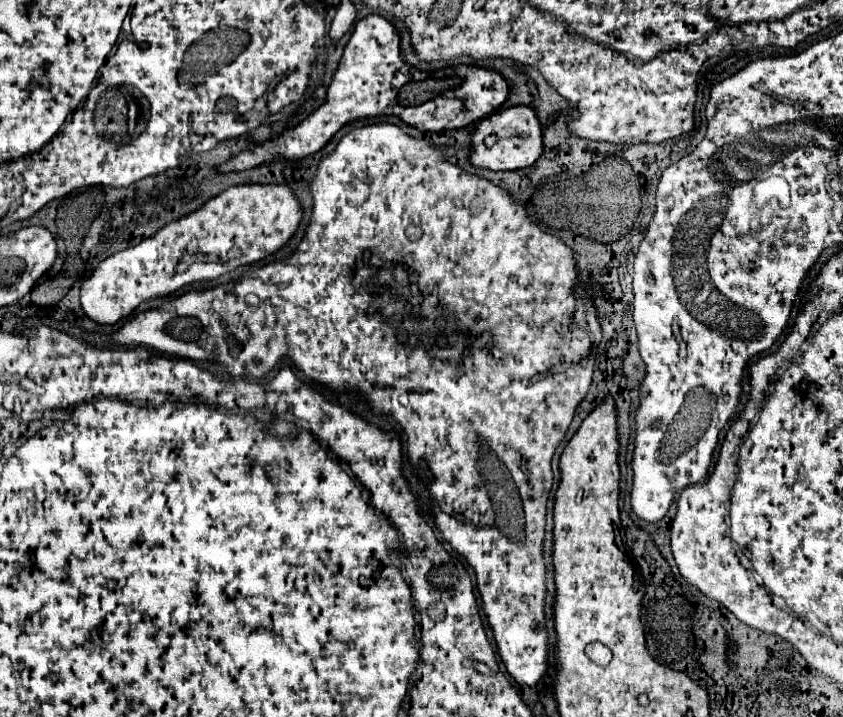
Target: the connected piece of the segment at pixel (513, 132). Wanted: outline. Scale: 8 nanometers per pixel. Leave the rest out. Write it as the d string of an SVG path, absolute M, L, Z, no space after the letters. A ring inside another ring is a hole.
M527 106L501 108L481 120L475 122L475 130L471 132L469 160L475 168L489 170L519 170L531 166L543 154L543 138L535 112Z

